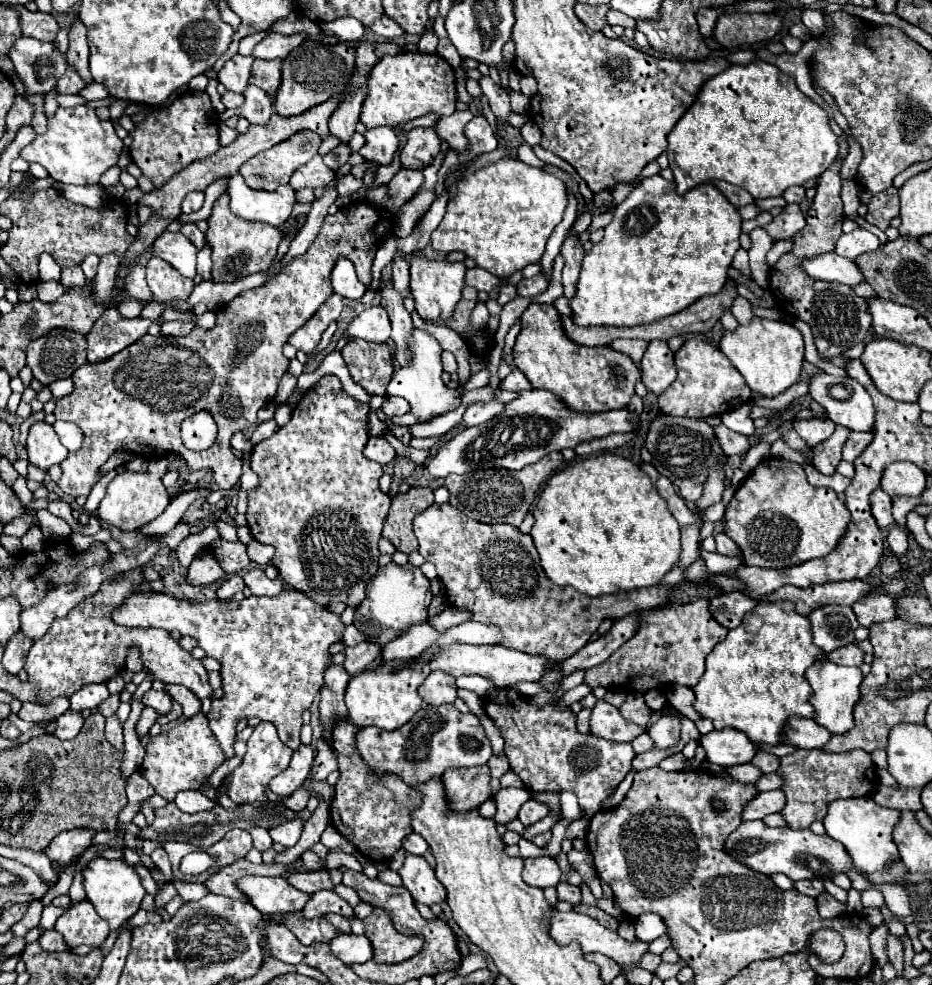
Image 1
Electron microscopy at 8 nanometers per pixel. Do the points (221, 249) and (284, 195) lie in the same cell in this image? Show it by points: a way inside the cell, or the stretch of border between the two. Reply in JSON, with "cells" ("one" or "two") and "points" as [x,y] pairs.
{"cells":"two","points":[[226,192],[229,197],[230,209],[234,215],[246,219],[246,221],[267,223],[282,229]]}

